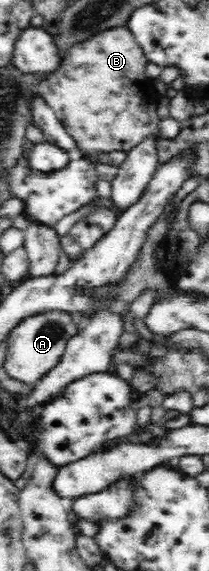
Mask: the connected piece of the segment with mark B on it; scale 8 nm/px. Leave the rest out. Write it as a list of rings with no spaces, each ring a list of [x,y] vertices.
[[[117,26],[101,31],[71,47],[64,55],[61,65],[47,79],[38,83],[39,98],[54,110],[66,131],[77,141],[83,153],[95,151],[129,151],[147,139],[147,135],[158,133],[160,119],[157,116],[161,95],[152,88],[153,80],[147,77],[146,52],[137,43],[135,36],[126,26]]]

